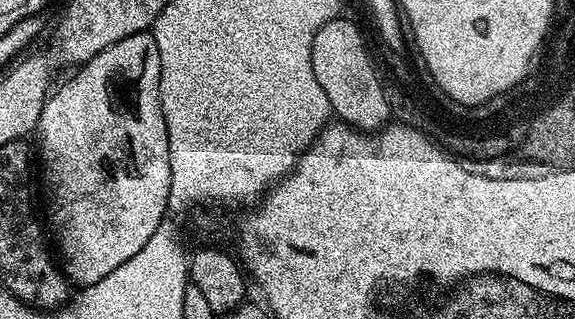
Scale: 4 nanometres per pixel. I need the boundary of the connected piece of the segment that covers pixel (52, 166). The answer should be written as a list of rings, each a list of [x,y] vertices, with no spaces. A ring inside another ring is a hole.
[[[151,31],[106,46],[106,50],[73,72],[76,73],[45,102],[38,137],[44,184],[49,188],[48,216],[65,256],[62,271],[73,285],[87,286],[102,282],[122,262],[130,262],[154,238],[154,230],[158,230],[169,211],[172,175],[166,118],[160,105],[160,55]]]

